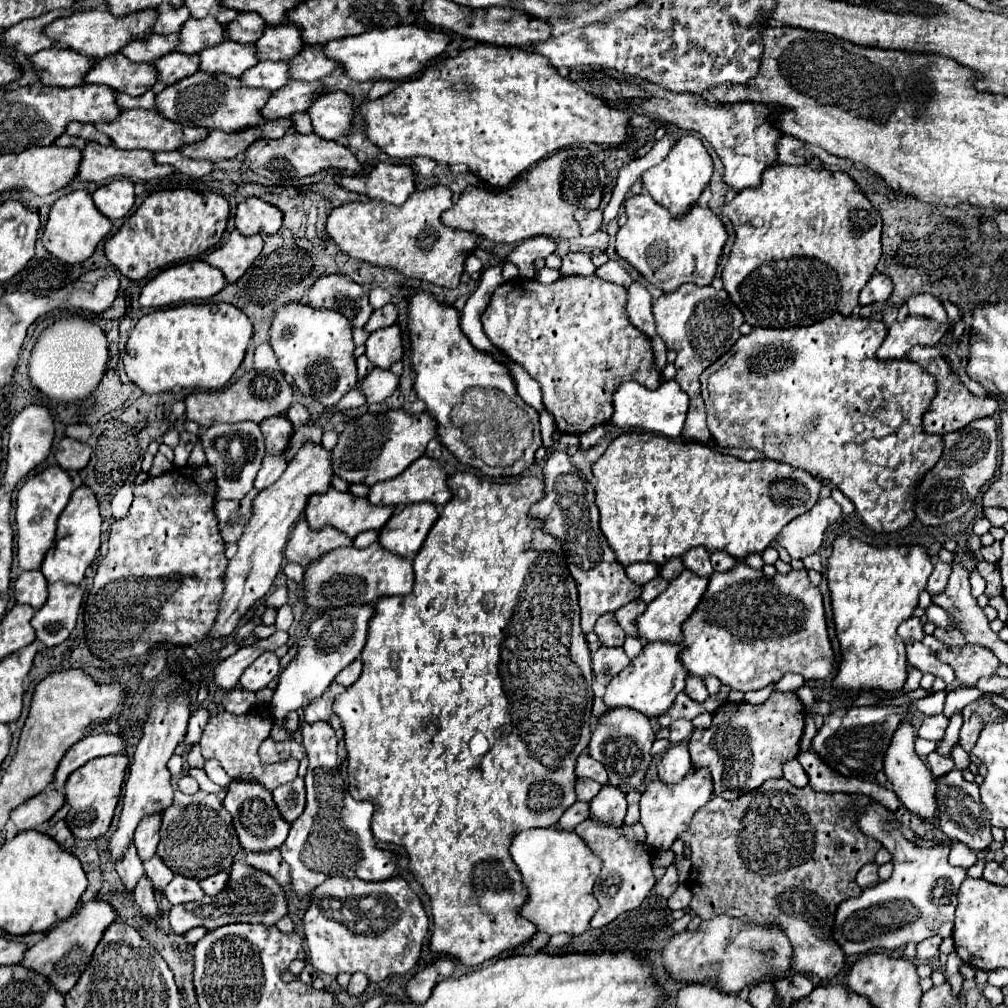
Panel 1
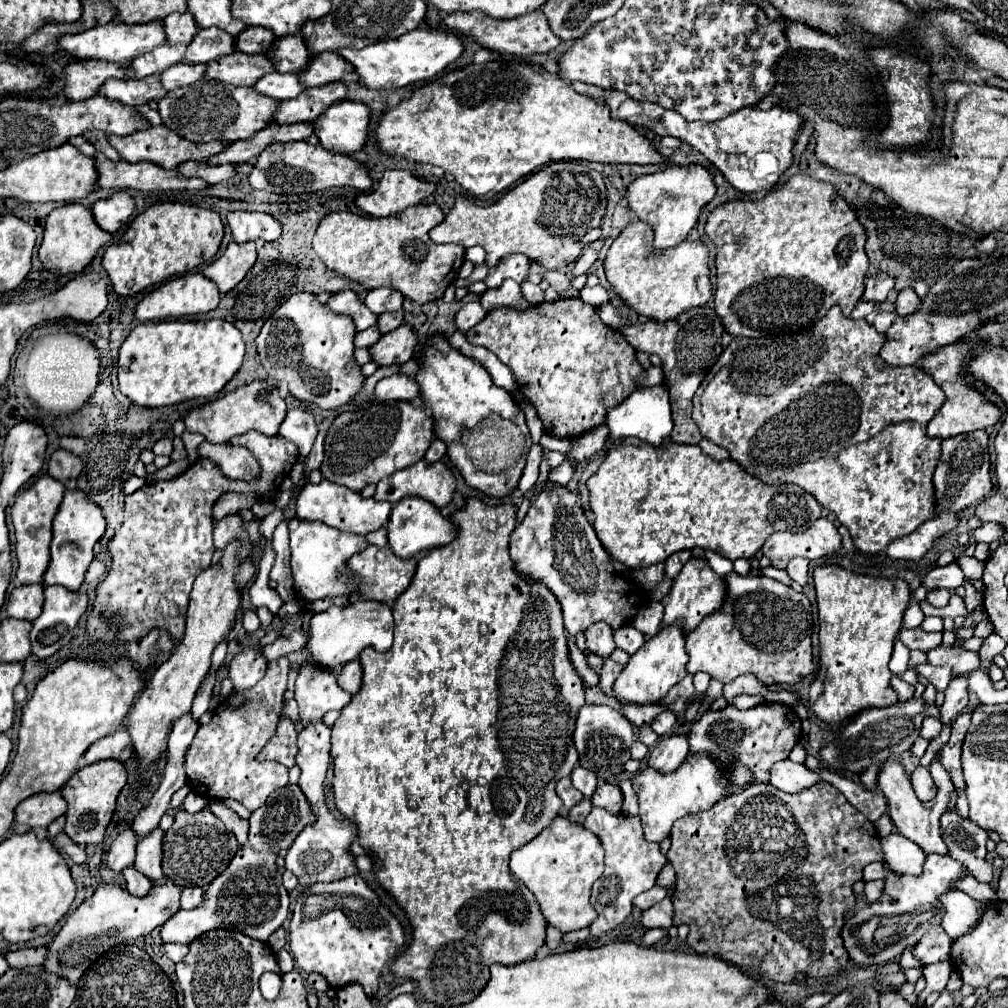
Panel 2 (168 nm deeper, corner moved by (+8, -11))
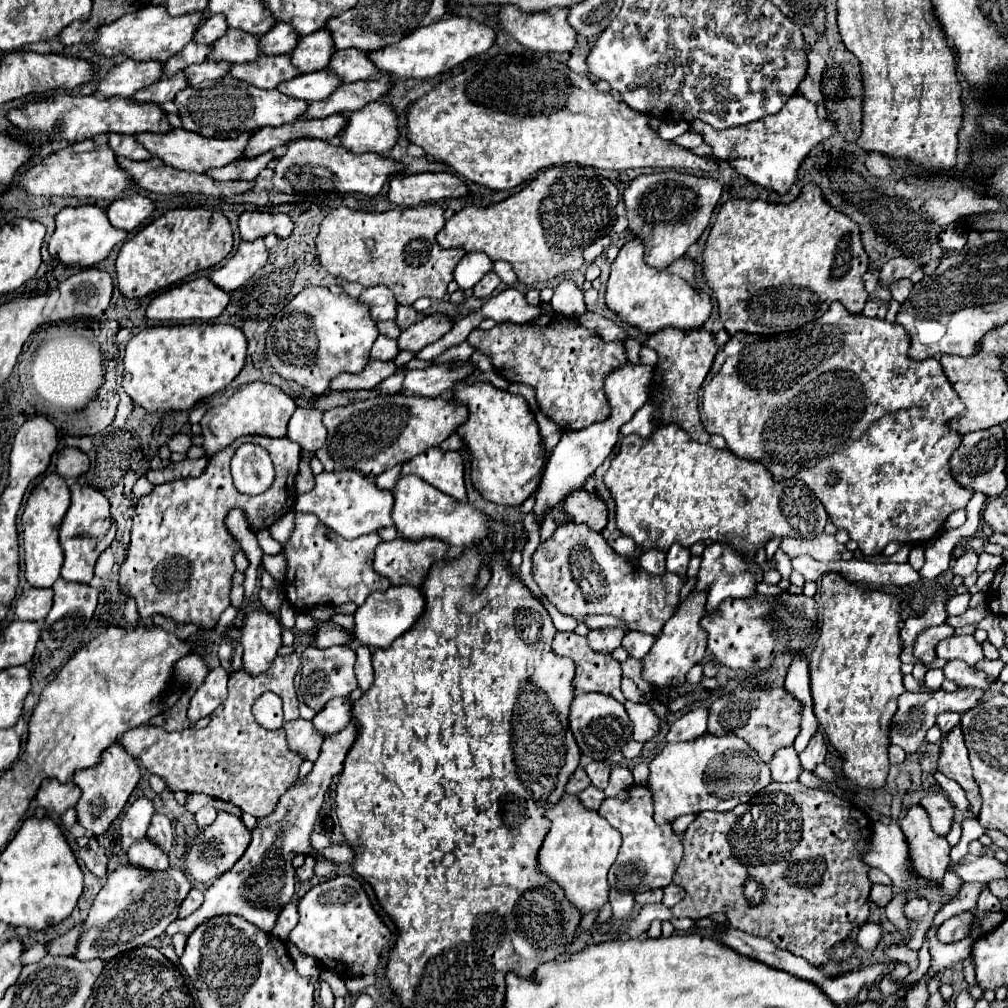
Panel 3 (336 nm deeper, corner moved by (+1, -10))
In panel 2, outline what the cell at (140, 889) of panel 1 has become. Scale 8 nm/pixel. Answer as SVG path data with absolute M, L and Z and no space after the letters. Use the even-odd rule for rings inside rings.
M135 866L125 868L123 876L125 876L127 888L129 888L129 892L131 892L133 896L145 896L145 894L149 892L149 888L153 886L153 882L151 882L145 874L137 872L137 868L135 868Z

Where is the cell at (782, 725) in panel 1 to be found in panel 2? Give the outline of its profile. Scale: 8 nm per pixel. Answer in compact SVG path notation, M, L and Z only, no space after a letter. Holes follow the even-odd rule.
M775 702L773 704L759 704L749 710L737 710L735 706L727 706L725 710L717 710L717 712L707 710L701 714L701 718L689 730L689 746L691 746L691 752L709 752L715 760L719 760L723 764L729 764L731 758L739 758L745 766L749 766L753 770L755 782L769 782L771 766L789 756L793 746L799 744L801 734L803 734L801 720L791 706L775 704Z

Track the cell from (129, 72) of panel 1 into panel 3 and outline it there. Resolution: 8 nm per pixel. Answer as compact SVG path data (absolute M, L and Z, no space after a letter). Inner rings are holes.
M176 73L172 77L162 77L158 83L150 85L150 87L144 87L140 89L134 99L140 103L152 102L155 104L162 104L167 101L174 101L176 93L182 91L186 87L186 79L184 79L184 73Z

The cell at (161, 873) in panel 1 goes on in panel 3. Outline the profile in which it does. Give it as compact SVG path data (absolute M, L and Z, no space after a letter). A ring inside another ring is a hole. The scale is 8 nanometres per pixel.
M156 811L156 815L152 817L152 823L148 827L146 837L156 847L160 847L164 853L170 853L174 849L174 839L176 839L174 827L172 827L170 819L164 813L160 813L160 811Z

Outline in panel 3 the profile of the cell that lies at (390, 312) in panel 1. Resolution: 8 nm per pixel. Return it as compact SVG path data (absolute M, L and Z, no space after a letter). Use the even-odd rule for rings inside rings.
M398 305L398 315L396 315L396 325L404 331L404 329L408 329L412 323L416 323L418 321L418 317L416 317L416 309L414 307L406 307L406 305Z

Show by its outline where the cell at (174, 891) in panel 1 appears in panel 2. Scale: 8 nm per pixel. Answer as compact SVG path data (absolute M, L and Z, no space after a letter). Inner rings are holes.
M170 880L165 884L153 884L149 894L143 897L133 896L118 885L101 884L95 894L67 918L65 926L51 942L45 970L77 982L83 972L97 960L97 956L109 948L146 936L161 927L169 916L180 909L180 896L181 888Z

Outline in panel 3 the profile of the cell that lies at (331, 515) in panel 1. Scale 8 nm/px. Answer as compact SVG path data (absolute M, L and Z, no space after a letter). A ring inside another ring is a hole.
M322 471L316 477L314 489L304 495L298 495L294 509L316 515L322 525L326 525L344 539L356 539L360 535L374 533L380 527L390 527L394 523L392 505L392 493L380 491L372 479L368 483L368 479L364 479L364 475L360 475L358 471Z

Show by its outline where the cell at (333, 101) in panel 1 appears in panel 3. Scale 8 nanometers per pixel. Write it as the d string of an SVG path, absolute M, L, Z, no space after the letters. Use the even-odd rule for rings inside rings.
M372 101L368 105L364 105L358 111L350 113L350 119L344 127L344 131L340 131L340 145L356 155L362 153L386 153L394 147L398 137L398 123L396 123L396 115L392 111L392 107L386 101Z

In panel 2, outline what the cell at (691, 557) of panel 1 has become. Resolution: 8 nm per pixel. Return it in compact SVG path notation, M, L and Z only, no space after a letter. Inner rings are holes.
M681 550L681 552L673 554L673 556L669 556L669 558L665 560L665 576L675 578L675 576L681 572L681 568L685 566L685 562L687 562L689 558L691 558L691 550Z

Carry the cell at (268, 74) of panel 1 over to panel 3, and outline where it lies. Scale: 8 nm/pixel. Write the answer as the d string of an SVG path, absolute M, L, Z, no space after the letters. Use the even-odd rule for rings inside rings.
M322 69L322 71L298 75L290 81L284 81L280 83L278 91L304 101L320 101L320 99L326 99L340 83L342 81L336 75Z

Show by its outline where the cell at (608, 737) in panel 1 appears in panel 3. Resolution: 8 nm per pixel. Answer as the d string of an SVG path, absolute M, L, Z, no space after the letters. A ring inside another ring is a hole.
M600 693L576 695L572 703L572 711L570 711L570 729L582 753L592 757L594 761L606 761L614 753L620 753L622 745L628 739L632 739L632 723L630 723L628 713L624 711L624 705Z

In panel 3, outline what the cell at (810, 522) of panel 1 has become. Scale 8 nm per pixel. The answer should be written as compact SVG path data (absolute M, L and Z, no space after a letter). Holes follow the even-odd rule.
M822 533L814 539L794 539L794 537L784 537L780 543L780 549L790 557L798 555L810 555L816 561L840 561L840 559L852 559L852 551L846 549L846 545L838 543L834 535Z

